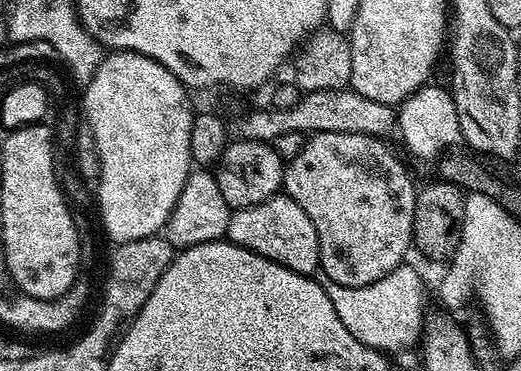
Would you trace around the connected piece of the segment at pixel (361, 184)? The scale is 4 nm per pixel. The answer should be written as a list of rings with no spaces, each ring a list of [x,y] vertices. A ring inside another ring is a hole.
[[[318,132],[309,135],[302,150],[287,161],[283,191],[314,222],[320,247],[320,268],[344,287],[364,287],[386,278],[396,267],[403,265],[408,248],[413,247],[412,227],[417,185],[412,185],[404,164],[384,145],[379,136]]]

